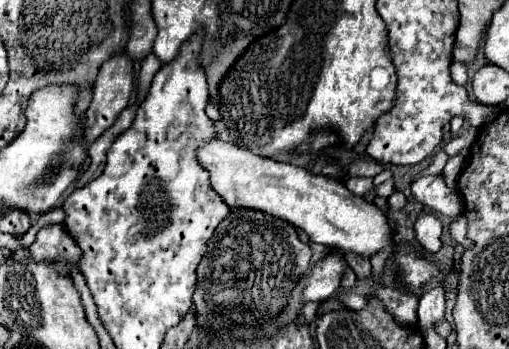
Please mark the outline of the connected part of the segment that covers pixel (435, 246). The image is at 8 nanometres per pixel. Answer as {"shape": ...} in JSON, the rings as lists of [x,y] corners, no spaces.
{"shape":[[[422,210],[414,228],[416,228],[416,240],[420,242],[420,246],[426,252],[436,254],[440,250],[440,246],[442,246],[442,242],[440,242],[442,222],[434,214],[428,214],[426,210]]]}

